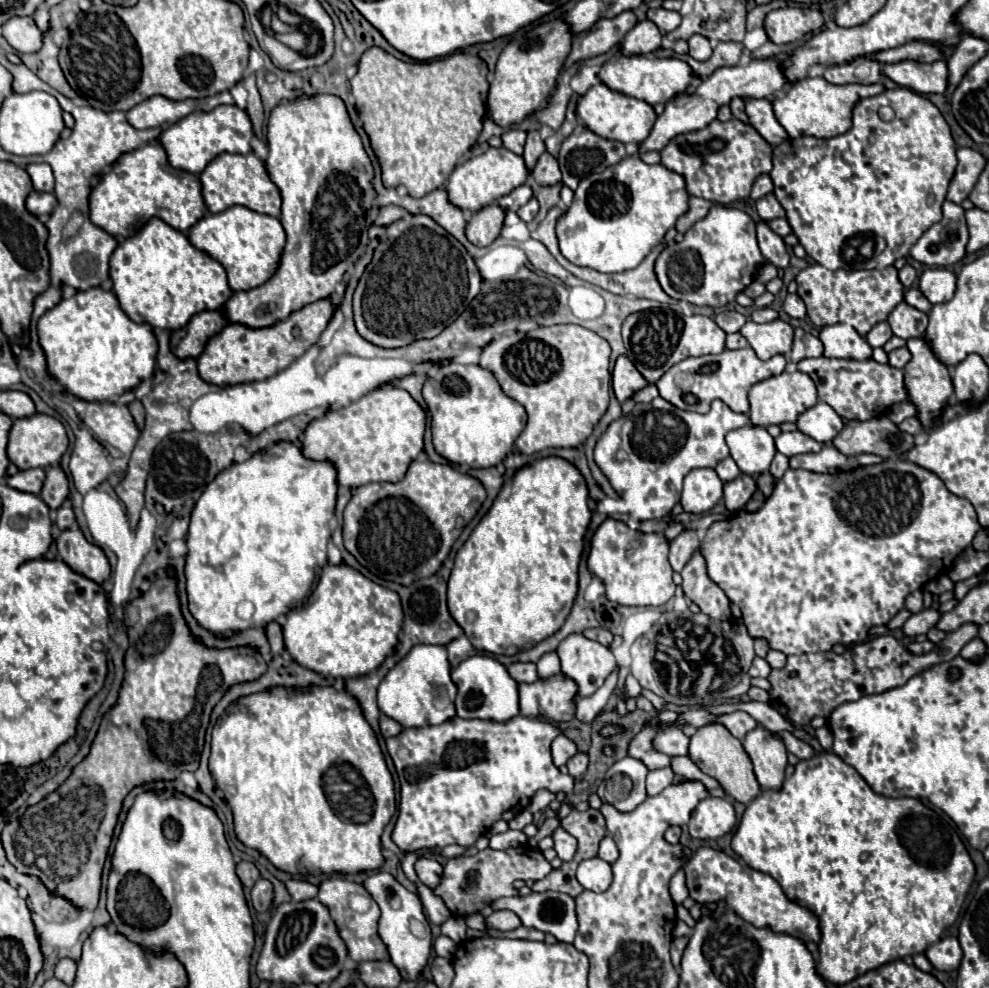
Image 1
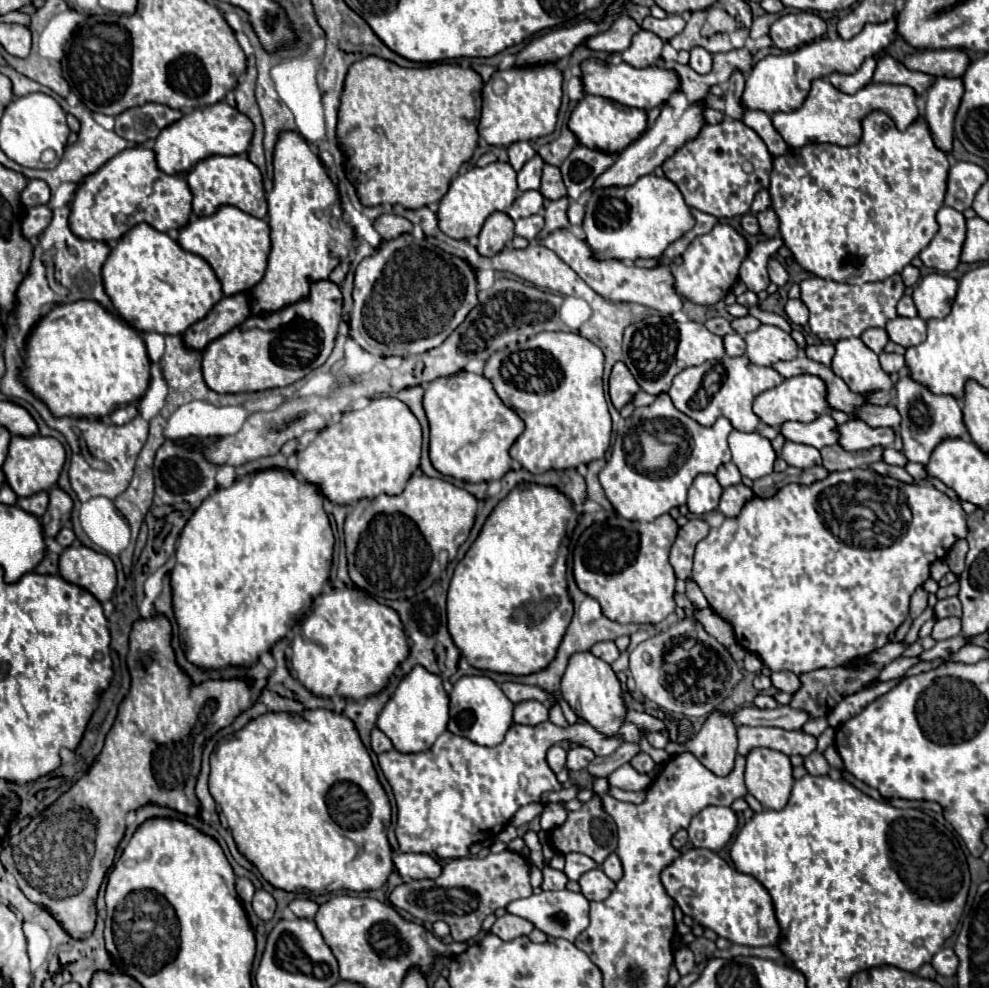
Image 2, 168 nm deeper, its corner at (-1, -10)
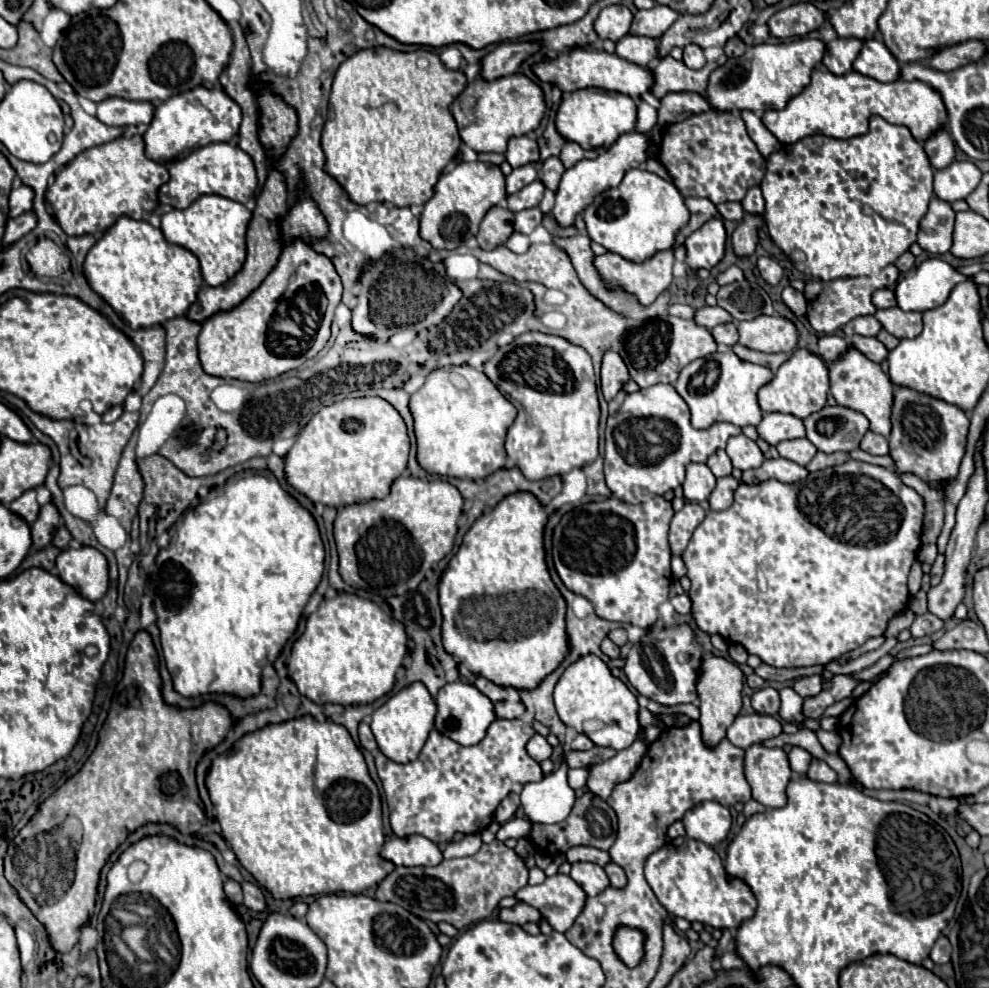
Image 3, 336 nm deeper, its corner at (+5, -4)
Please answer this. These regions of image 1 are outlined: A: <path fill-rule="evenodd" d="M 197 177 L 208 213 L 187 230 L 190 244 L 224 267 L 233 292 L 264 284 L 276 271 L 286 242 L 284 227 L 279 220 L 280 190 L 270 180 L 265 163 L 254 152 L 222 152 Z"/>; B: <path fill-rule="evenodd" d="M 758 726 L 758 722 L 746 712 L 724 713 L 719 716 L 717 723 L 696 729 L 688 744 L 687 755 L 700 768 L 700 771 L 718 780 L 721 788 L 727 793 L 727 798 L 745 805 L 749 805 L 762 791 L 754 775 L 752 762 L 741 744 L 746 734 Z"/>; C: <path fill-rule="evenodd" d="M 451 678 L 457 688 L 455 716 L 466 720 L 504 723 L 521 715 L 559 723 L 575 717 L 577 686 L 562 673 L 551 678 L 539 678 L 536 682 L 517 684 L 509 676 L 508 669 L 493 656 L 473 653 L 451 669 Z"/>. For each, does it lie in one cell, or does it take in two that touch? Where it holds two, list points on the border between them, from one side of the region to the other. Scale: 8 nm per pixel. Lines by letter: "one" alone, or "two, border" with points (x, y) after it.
A: two, border (208, 212), (215, 213), (229, 205), (237, 204), (278, 217)
B: two, border (717, 723), (721, 723), (740, 741)
C: two, border (519, 684), (517, 692), (520, 714)

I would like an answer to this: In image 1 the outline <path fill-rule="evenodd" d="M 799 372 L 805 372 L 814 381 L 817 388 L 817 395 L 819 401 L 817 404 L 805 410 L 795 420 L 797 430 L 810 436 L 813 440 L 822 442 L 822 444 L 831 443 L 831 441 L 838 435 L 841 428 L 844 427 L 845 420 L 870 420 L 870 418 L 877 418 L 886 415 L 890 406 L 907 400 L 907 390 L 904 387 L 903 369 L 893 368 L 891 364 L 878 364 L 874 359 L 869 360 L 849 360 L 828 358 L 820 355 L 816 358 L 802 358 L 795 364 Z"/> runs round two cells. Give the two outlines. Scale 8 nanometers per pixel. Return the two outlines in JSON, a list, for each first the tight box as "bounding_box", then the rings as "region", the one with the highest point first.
[{"bounding_box":[795,355,907,420],"region":[[[820,355],[816,358],[802,358],[795,364],[799,372],[805,372],[814,381],[817,388],[817,395],[819,400],[823,400],[834,409],[836,414],[845,420],[870,420],[870,418],[877,418],[886,415],[890,406],[907,400],[907,390],[904,387],[903,369],[893,368],[891,364],[878,364],[874,359],[869,360],[849,360],[828,358]]]},{"bounding_box":[795,400,844,444],"region":[[[823,400],[805,410],[795,420],[797,430],[822,444],[831,443],[844,427],[843,418]]]}]

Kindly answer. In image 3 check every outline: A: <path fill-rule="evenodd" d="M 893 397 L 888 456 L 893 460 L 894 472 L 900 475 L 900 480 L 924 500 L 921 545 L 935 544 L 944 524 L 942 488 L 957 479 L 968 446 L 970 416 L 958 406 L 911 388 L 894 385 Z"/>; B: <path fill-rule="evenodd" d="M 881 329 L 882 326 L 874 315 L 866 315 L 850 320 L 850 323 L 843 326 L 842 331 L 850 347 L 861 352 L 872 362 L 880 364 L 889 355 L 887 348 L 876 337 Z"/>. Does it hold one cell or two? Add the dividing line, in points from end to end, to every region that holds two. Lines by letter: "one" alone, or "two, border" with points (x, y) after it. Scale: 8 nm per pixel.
A: two, border (900, 475), (907, 472), (912, 473), (940, 494)
B: two, border (875, 337), (854, 334), (849, 339)

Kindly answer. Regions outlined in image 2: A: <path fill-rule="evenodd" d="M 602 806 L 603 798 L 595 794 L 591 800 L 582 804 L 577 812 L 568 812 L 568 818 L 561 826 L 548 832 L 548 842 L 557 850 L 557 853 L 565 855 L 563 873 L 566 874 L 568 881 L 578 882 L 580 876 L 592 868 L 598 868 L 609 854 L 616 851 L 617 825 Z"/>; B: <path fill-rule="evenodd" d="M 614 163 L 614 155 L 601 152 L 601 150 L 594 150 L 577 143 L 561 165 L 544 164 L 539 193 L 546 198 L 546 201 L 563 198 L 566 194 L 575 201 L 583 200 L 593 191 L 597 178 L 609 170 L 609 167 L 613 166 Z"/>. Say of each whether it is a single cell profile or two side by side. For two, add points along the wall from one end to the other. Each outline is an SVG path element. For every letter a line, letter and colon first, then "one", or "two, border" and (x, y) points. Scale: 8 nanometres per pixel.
A: two, border (563, 854), (570, 851), (584, 853), (598, 865)
B: two, border (558, 165), (561, 179), (567, 193)

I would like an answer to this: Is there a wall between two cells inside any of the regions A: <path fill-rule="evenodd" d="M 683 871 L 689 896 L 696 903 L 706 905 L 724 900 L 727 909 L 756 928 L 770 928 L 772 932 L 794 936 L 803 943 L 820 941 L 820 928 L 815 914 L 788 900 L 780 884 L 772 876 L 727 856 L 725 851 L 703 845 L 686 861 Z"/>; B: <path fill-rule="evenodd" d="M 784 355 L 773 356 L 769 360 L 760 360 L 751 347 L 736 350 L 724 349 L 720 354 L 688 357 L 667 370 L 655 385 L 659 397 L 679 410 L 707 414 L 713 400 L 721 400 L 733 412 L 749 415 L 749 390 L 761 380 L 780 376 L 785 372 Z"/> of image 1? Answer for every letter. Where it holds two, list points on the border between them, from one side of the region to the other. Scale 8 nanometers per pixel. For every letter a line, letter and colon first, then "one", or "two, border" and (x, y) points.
A: one
B: one

